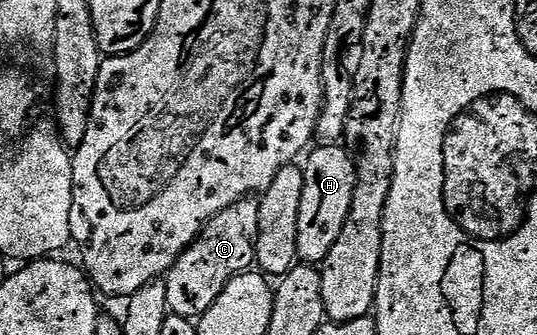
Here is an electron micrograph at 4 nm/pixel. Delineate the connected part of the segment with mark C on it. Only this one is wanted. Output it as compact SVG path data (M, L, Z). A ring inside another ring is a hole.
M251 196L207 222L199 239L176 260L173 268L165 275L168 311L182 318L202 318L238 274L250 271L256 265L255 245L258 236L259 203Z

